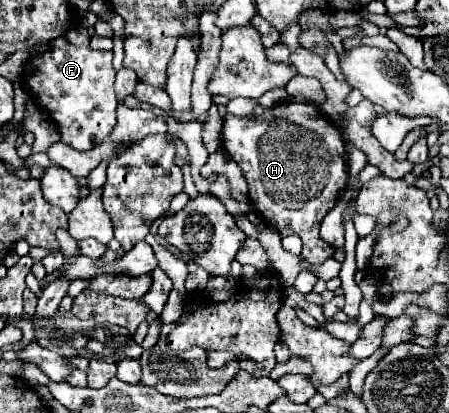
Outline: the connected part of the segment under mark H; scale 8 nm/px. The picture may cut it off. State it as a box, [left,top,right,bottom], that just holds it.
[221,102,349,264]

